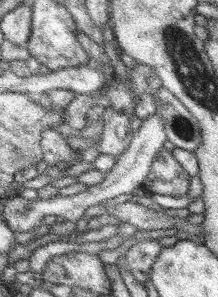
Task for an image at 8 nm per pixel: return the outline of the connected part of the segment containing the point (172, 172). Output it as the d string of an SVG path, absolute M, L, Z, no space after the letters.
M162 147L140 187L150 194L182 197L189 193L191 180L173 153Z

